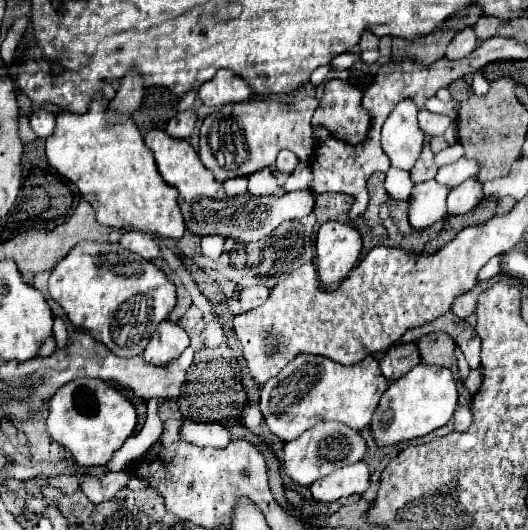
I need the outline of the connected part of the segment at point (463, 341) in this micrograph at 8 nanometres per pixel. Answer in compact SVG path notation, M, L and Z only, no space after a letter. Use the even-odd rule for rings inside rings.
M446 312L440 318L424 324L424 326L408 330L400 342L418 342L420 336L430 334L430 332L450 334L454 338L454 342L462 348L470 368L480 368L480 338L478 338L474 326L470 326L466 320L454 316L452 312Z

